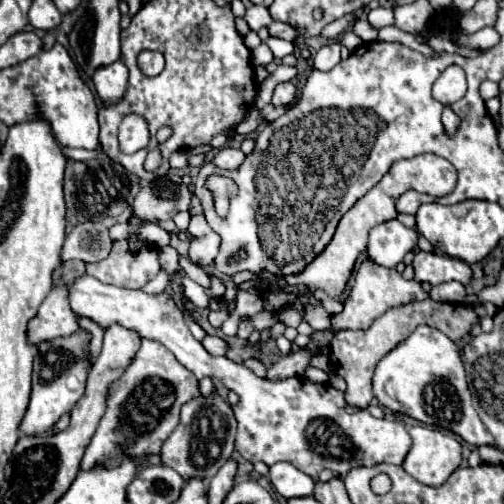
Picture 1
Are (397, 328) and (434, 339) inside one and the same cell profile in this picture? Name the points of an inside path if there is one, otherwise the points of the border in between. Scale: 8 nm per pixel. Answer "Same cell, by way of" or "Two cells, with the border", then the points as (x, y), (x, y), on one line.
Two cells, with the border (373, 377), (377, 363), (421, 325), (429, 325), (429, 327), (439, 329), (449, 339), (458, 344)

